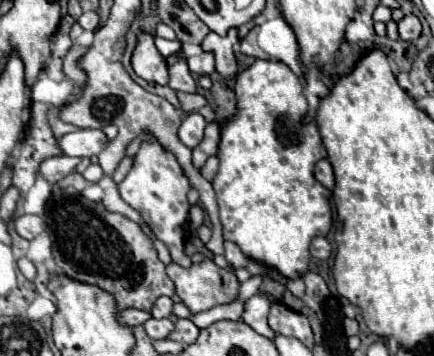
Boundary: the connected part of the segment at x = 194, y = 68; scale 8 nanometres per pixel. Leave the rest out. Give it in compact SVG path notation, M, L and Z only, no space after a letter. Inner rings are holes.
M202 52L198 56L188 58L188 68L190 68L190 72L194 72L198 76L210 76L214 72L214 56L212 56L212 52Z

